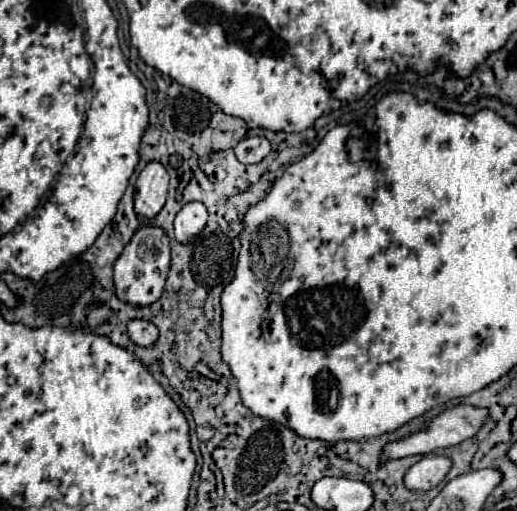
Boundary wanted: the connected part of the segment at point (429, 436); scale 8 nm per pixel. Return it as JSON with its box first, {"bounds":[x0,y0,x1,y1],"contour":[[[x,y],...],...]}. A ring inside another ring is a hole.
{"bounds":[383,404,487,460],"contour":[[[457,404],[457,406],[447,408],[441,414],[437,414],[425,428],[417,430],[415,434],[409,434],[407,438],[385,444],[383,456],[395,460],[395,458],[405,458],[405,456],[413,456],[413,454],[427,454],[427,452],[433,452],[437,448],[455,446],[455,444],[475,436],[479,432],[479,428],[483,426],[485,416],[487,416],[487,408],[475,408],[475,406],[467,406],[467,404]]]}

